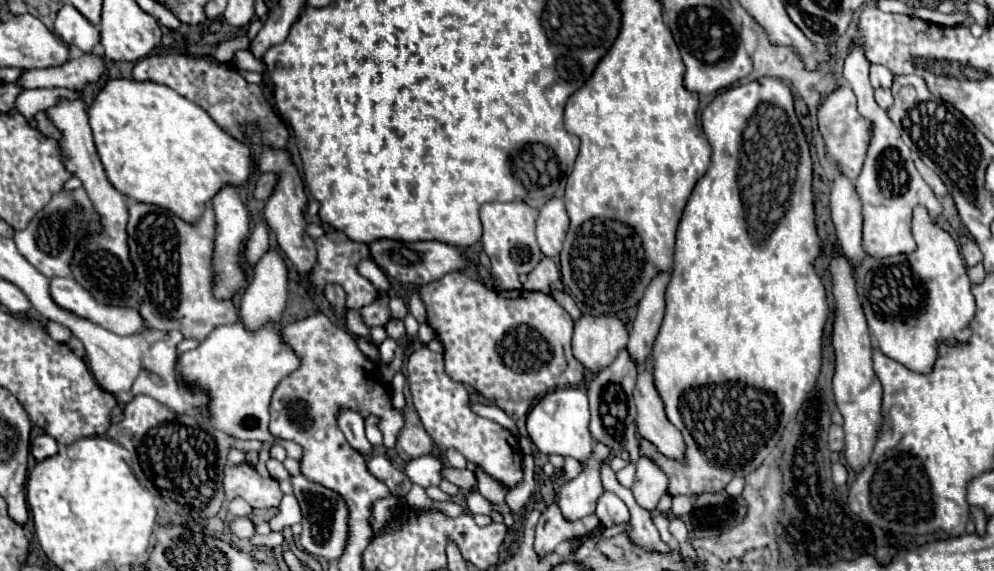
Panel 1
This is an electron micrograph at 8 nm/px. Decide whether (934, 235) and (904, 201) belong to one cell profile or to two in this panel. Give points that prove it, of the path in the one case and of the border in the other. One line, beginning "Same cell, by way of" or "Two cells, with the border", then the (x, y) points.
Two cells, with the border (876, 262), (894, 255), (912, 253), (912, 251), (916, 250), (917, 245), (911, 232), (912, 213), (916, 205), (924, 205), (938, 223), (944, 224)

